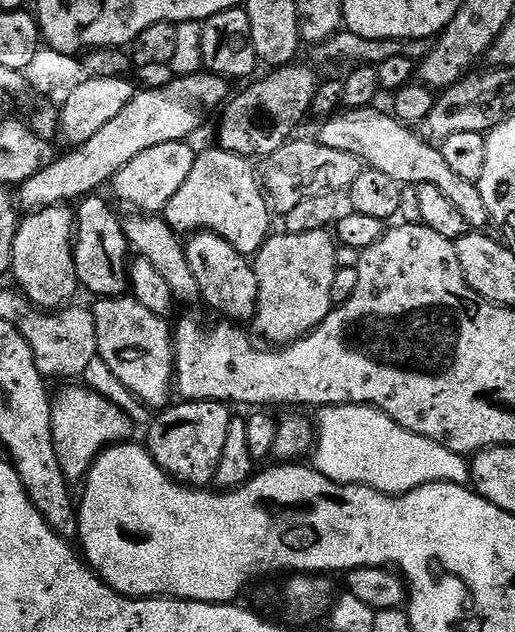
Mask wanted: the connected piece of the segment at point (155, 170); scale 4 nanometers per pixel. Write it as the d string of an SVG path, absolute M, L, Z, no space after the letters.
M188 140L159 143L159 147L151 147L151 151L143 151L143 155L135 155L127 167L115 174L111 189L117 192L121 201L134 205L136 212L141 215L164 214L167 203L171 203L175 191L187 183L191 171L197 162L198 150L189 146Z

